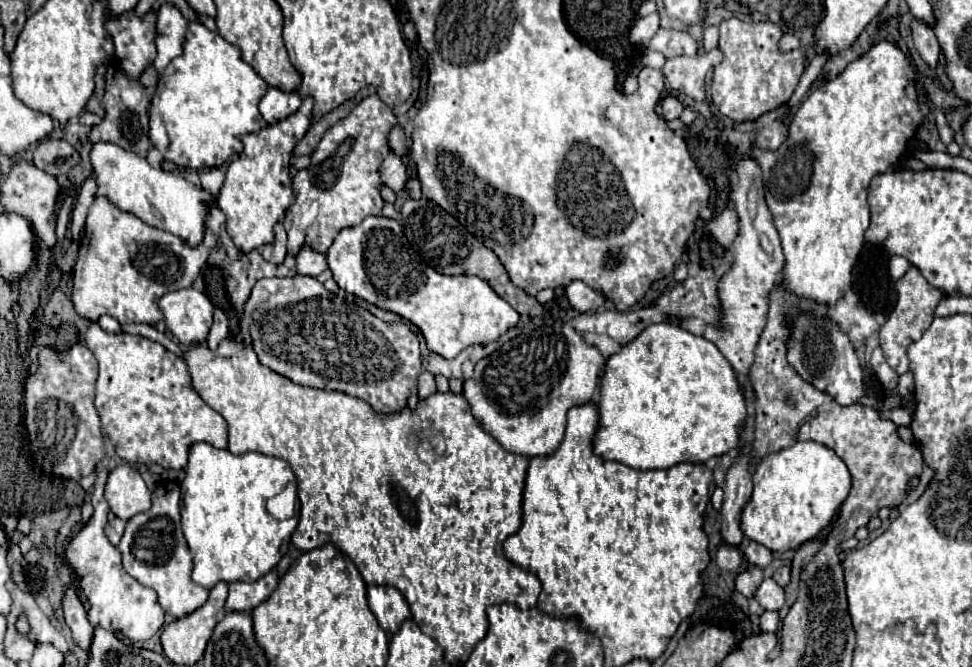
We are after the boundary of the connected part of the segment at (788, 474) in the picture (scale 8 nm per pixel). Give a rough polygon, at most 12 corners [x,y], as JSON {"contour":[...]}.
{"contour":[[814,441],[766,455],[740,527],[784,553],[814,539],[850,471]]}

